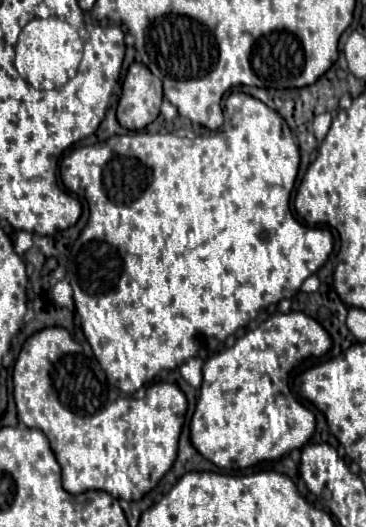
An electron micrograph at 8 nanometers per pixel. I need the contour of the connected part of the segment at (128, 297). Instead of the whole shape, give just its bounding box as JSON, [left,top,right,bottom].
[59,92,333,394]

